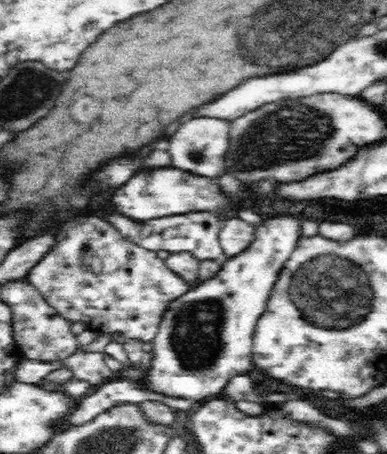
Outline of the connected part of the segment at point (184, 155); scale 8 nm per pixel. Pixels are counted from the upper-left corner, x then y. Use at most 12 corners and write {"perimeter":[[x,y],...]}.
{"perimeter":[[179,121],[167,139],[173,167],[225,171],[232,121]]}

